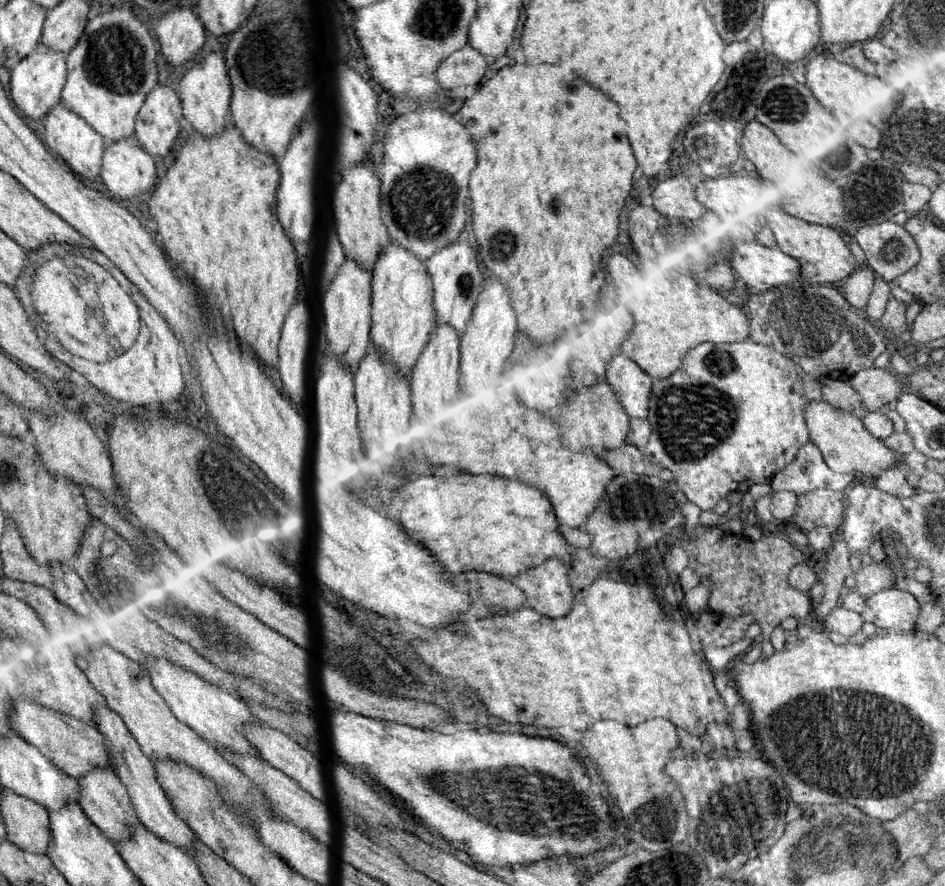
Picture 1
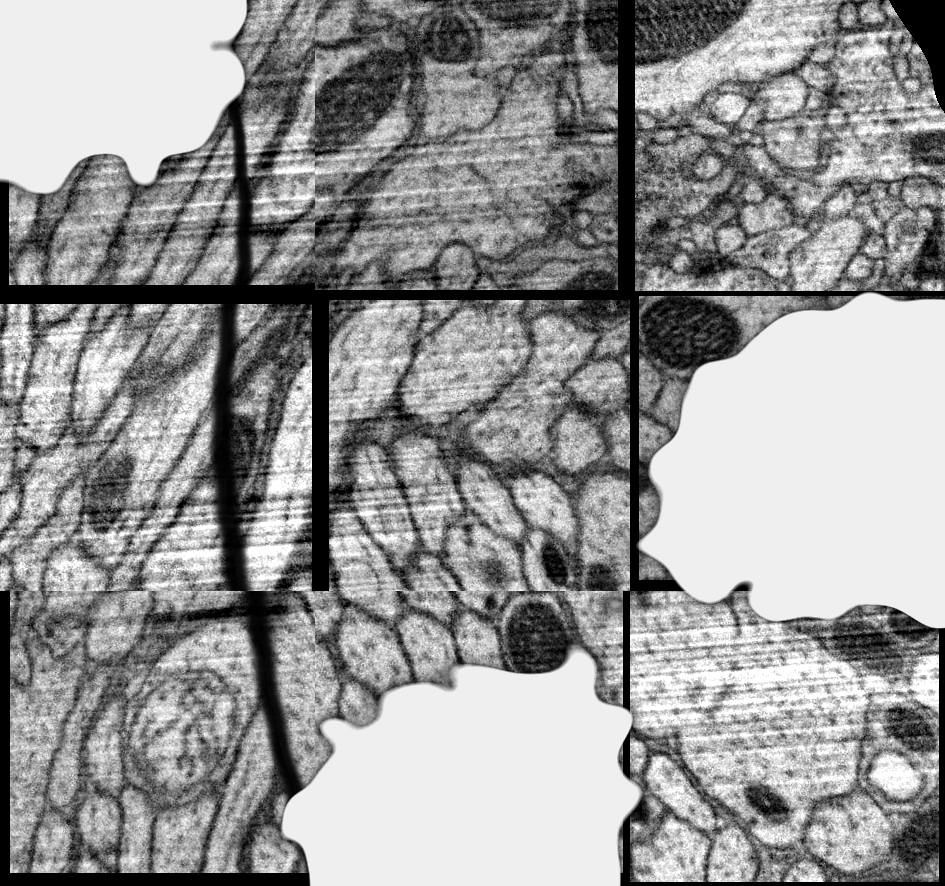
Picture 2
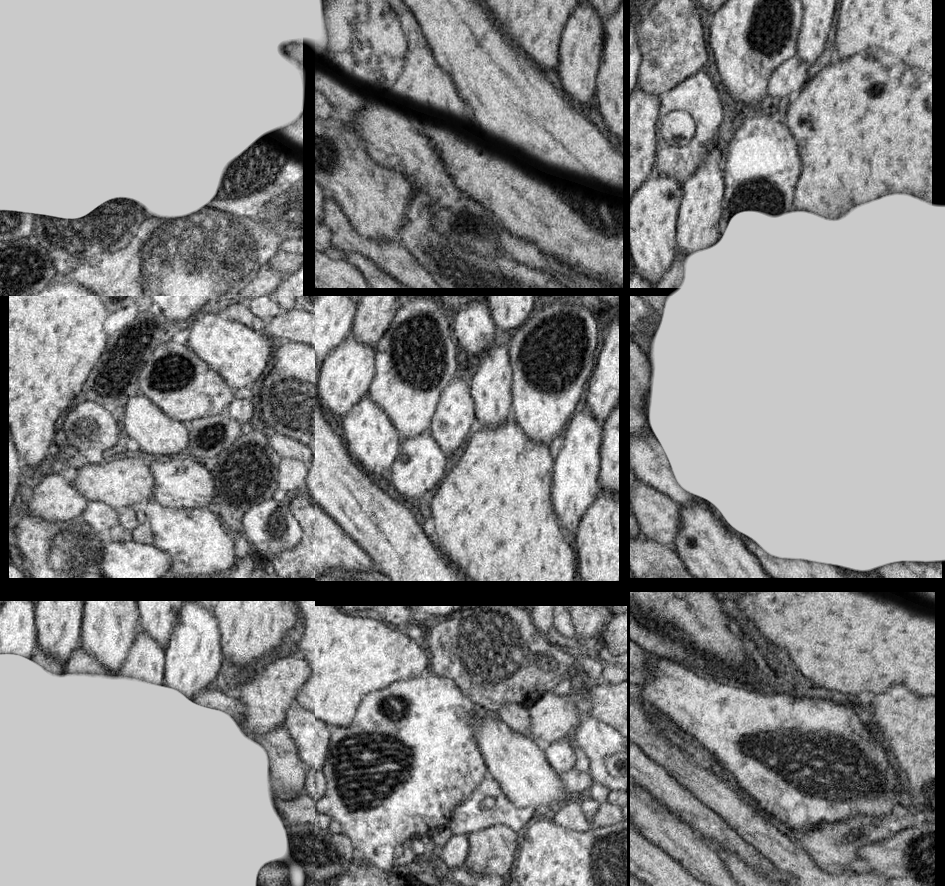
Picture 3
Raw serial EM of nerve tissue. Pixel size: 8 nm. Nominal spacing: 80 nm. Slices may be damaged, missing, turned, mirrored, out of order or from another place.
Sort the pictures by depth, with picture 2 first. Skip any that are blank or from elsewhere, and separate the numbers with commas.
2, 1, 3

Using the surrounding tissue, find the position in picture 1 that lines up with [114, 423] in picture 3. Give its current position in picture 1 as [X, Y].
[729, 142]

